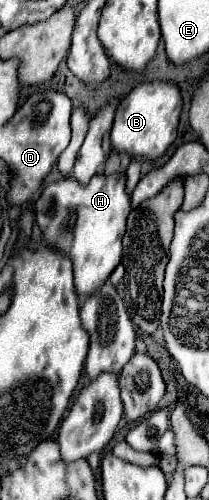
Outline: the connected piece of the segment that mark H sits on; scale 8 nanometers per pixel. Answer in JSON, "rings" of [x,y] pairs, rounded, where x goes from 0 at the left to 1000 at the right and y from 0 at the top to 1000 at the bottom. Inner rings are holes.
{"rings":[[[584,344],[459,348],[411,372],[354,356],[306,356],[230,368],[172,400],[172,440],[211,484],[344,516],[354,568],[383,592],[431,592],[574,528],[612,428],[622,392],[603,388],[603,348]]]}

